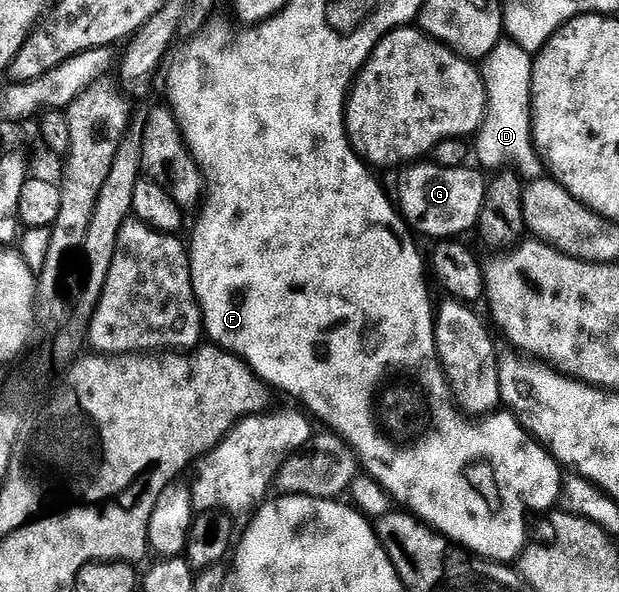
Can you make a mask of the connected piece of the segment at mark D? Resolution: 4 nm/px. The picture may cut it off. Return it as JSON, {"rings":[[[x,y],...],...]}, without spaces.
{"rings":[[[504,38],[481,61],[480,71],[486,88],[486,117],[476,134],[478,145],[475,143],[472,148],[476,160],[478,156],[477,163],[483,169],[493,170],[515,166],[527,181],[539,179],[544,172],[544,161],[534,143],[533,55]]]}

